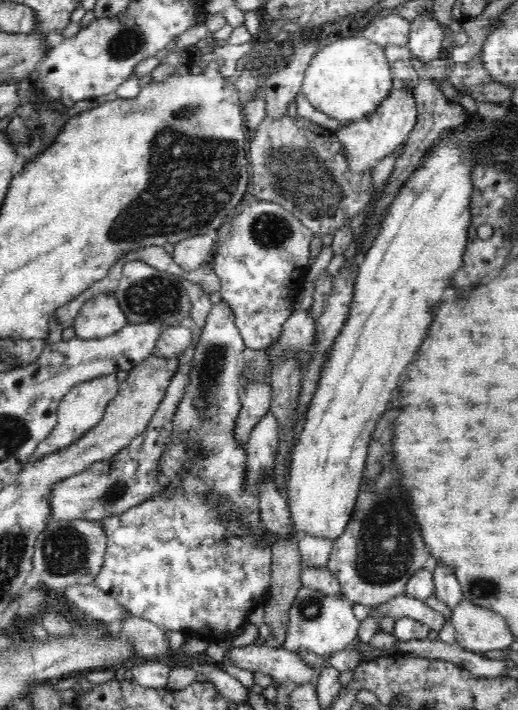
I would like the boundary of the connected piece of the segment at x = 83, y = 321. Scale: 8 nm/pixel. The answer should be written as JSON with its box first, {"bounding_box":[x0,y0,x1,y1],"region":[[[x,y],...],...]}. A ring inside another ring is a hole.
{"bounding_box":[74,296,130,340],"region":[[[102,296],[94,298],[92,302],[84,302],[76,316],[74,332],[80,340],[98,340],[120,332],[128,324],[130,322],[116,302],[116,296]]]}

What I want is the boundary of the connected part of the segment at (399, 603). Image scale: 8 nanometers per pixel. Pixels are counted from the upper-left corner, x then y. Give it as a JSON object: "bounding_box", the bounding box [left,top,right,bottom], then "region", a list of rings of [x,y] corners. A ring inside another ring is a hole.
{"bounding_box":[376,594,448,632],"region":[[[400,594],[398,598],[392,598],[390,602],[376,606],[376,610],[380,612],[380,620],[386,612],[392,612],[392,616],[398,620],[400,616],[406,616],[408,620],[416,620],[420,624],[424,624],[426,628],[430,628],[432,632],[438,632],[446,626],[448,618],[436,610],[432,610],[424,600],[418,598],[410,598],[406,594]]]}

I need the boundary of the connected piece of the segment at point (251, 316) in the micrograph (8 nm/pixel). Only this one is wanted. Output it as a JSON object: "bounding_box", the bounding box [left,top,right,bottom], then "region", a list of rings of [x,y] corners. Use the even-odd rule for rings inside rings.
{"bounding_box":[212,202,312,350],"region":[[[254,202],[232,224],[230,238],[214,254],[212,270],[220,280],[220,298],[234,314],[234,324],[252,350],[274,344],[282,324],[294,314],[294,298],[308,274],[312,232],[290,210],[274,202]]]}

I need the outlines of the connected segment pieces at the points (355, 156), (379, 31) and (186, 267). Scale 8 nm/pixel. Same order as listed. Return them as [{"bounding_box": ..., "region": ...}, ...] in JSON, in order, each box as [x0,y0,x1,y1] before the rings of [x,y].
[{"bounding_box":[334,90,418,174],"region":[[[392,90],[390,98],[382,102],[382,106],[370,114],[364,120],[356,120],[354,124],[342,124],[334,134],[338,142],[344,148],[348,170],[354,174],[364,174],[374,170],[384,158],[396,154],[410,138],[410,132],[414,132],[418,122],[418,110],[416,110],[416,98],[412,92],[406,90]]]},{"bounding_box":[362,18,412,48],"region":[[[386,18],[368,26],[362,36],[380,48],[388,48],[388,46],[408,46],[410,32],[412,22],[406,22],[402,18]]]},{"bounding_box":[172,234,216,272],"region":[[[198,234],[198,236],[186,238],[176,244],[172,258],[182,272],[200,270],[200,266],[204,266],[212,258],[214,242],[216,240],[212,234]]]}]

